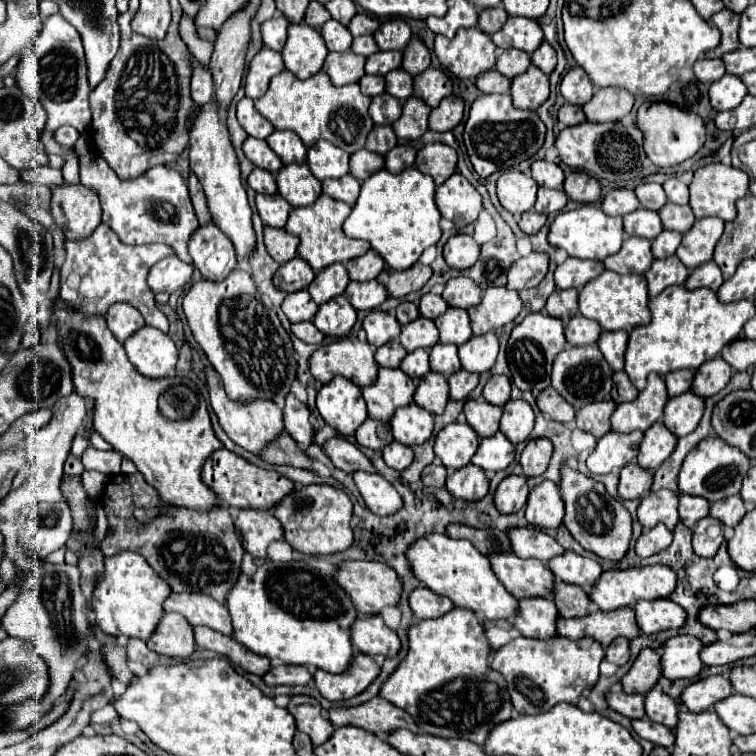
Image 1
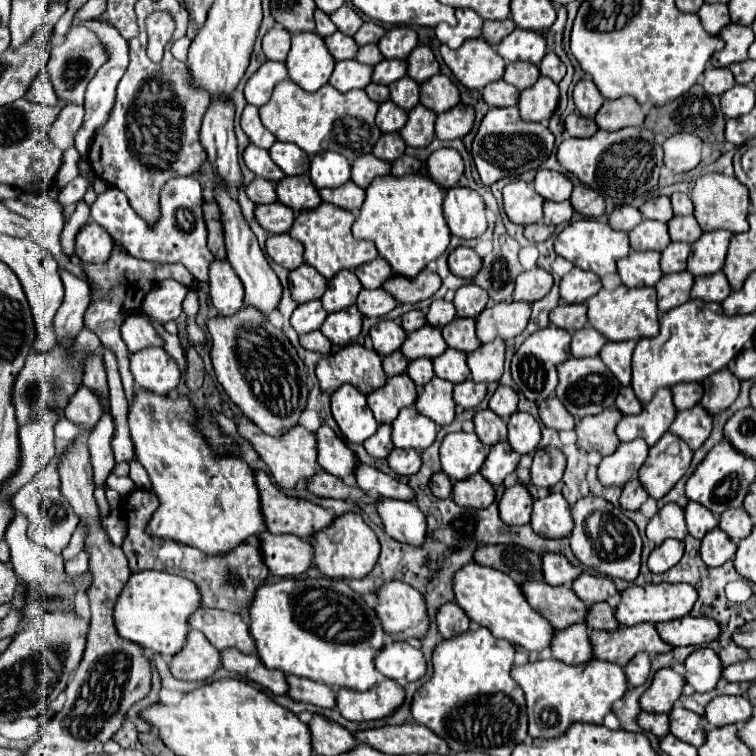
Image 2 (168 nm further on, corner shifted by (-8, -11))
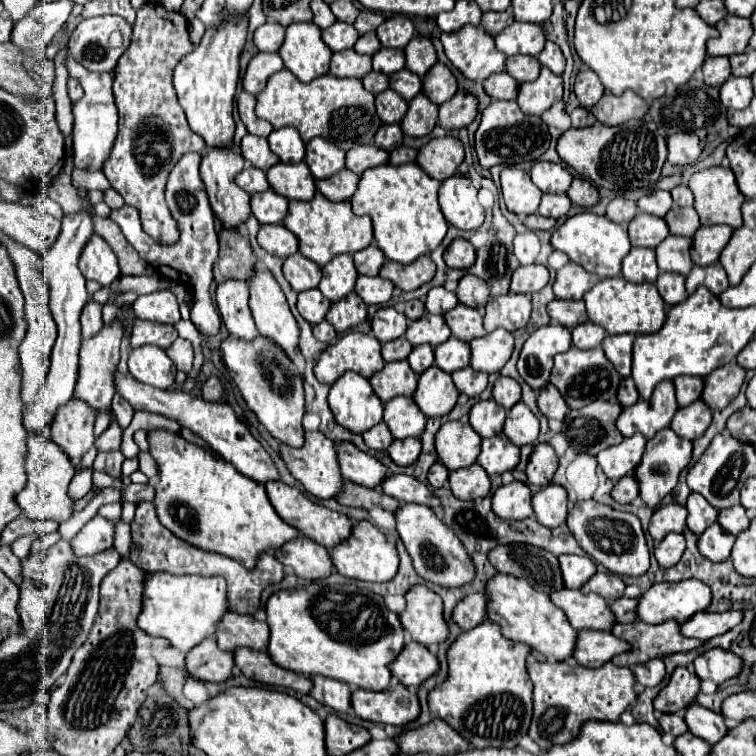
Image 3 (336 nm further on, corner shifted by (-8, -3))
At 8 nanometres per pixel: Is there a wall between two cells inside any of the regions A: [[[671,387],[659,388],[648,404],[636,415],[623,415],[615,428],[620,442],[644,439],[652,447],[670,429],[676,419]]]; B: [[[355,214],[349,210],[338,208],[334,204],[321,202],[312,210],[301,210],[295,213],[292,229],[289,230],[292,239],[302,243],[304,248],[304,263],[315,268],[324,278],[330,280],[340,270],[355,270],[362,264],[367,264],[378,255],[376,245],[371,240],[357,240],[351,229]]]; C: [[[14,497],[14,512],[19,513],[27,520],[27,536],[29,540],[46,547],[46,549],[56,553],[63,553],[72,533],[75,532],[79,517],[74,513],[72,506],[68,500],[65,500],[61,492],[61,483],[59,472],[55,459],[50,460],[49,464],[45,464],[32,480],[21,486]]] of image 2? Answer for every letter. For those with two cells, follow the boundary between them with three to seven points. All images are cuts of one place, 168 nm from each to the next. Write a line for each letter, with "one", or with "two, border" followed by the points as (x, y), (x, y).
A: one
B: one
C: one

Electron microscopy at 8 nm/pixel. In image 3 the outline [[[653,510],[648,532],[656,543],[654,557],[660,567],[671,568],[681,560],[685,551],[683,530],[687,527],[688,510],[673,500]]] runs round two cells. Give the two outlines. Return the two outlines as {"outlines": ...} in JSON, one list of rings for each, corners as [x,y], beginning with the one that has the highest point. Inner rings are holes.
{"outlines":[[[[670,500],[669,504],[659,505],[653,510],[648,532],[656,544],[664,540],[667,534],[683,533],[687,527],[688,510],[685,506]]],[[[683,533],[667,534],[664,540],[658,542],[654,549],[654,557],[660,567],[667,569],[681,560],[685,551],[685,537]]]]}

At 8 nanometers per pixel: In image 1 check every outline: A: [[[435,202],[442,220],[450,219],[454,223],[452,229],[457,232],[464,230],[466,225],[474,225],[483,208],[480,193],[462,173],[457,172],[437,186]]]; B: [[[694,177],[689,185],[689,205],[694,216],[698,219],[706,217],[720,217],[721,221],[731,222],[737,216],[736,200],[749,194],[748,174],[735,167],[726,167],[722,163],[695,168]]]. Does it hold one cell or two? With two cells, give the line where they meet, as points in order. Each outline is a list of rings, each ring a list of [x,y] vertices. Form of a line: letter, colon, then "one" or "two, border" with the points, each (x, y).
A: one
B: one

